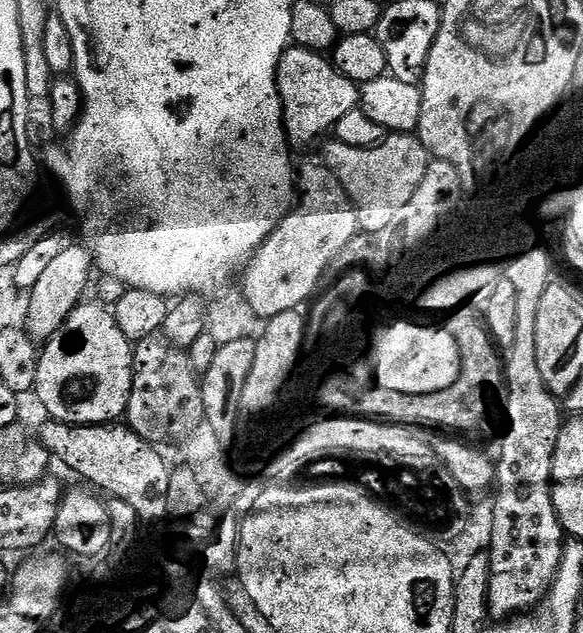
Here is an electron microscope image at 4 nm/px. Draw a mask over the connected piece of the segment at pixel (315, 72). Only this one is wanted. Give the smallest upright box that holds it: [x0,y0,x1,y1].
[278,46,359,145]

